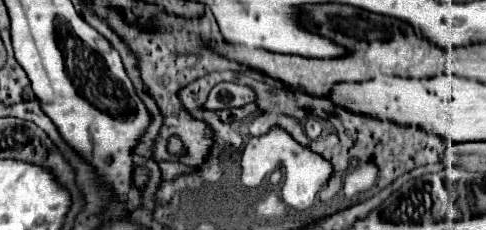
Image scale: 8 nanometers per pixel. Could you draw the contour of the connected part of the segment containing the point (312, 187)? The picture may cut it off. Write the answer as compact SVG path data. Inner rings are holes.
M271 126L267 134L259 138L249 138L249 142L245 144L241 156L241 182L249 188L259 186L265 176L270 175L277 168L283 168L285 174L281 190L282 200L285 200L285 204L289 204L291 208L301 211L313 205L319 190L329 182L333 174L333 164L329 160L313 152L309 146L295 142L289 136L289 132L285 132L285 128Z

